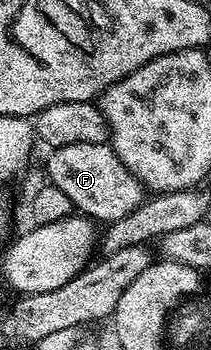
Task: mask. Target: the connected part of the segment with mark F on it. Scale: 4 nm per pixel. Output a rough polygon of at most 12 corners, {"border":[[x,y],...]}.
{"border":[[108,142],[57,146],[47,181],[100,224],[142,205]]}

